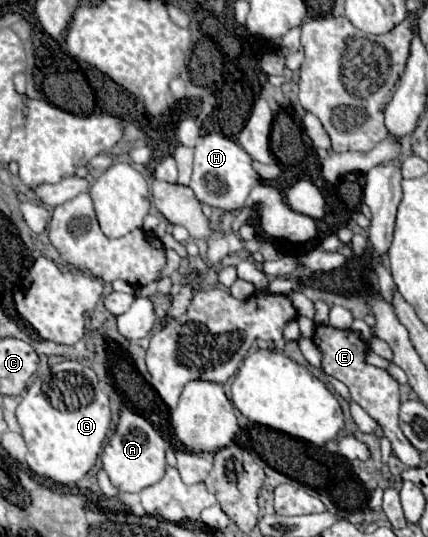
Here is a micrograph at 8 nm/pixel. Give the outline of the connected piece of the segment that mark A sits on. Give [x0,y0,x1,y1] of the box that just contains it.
[101,408,176,492]

